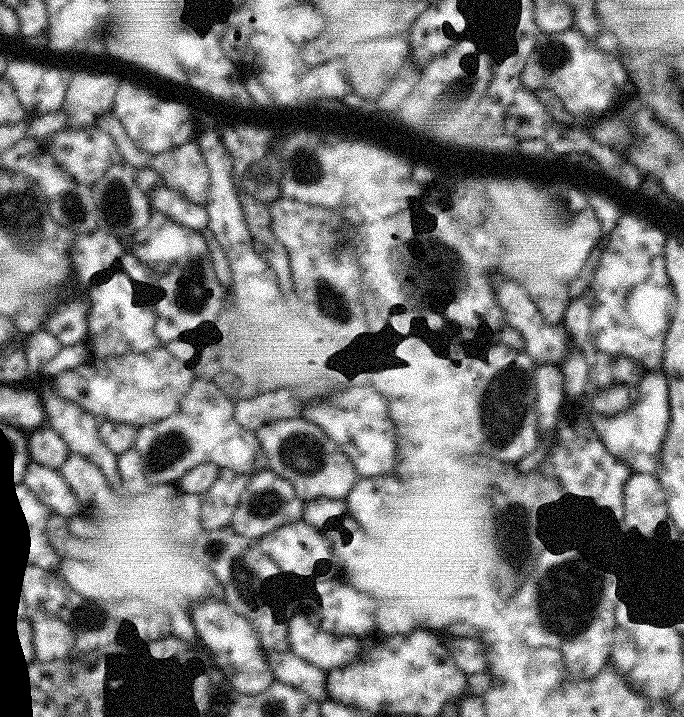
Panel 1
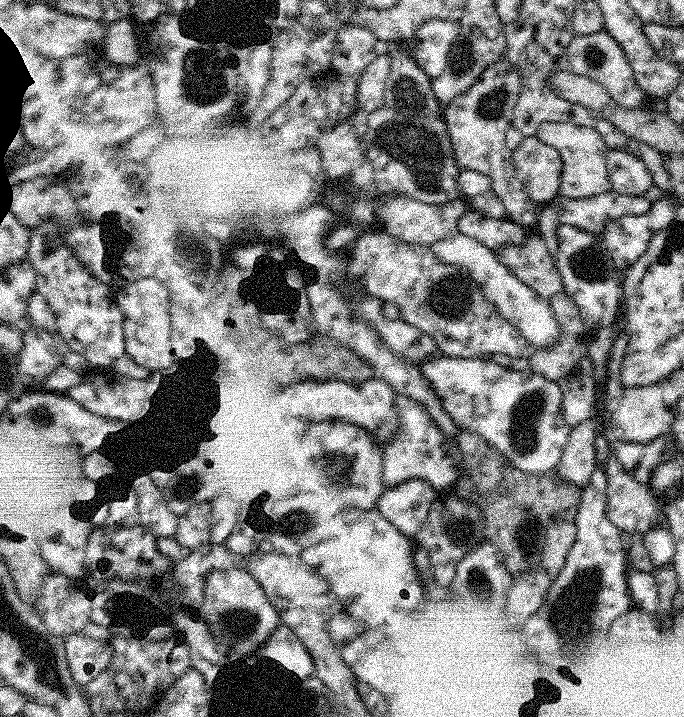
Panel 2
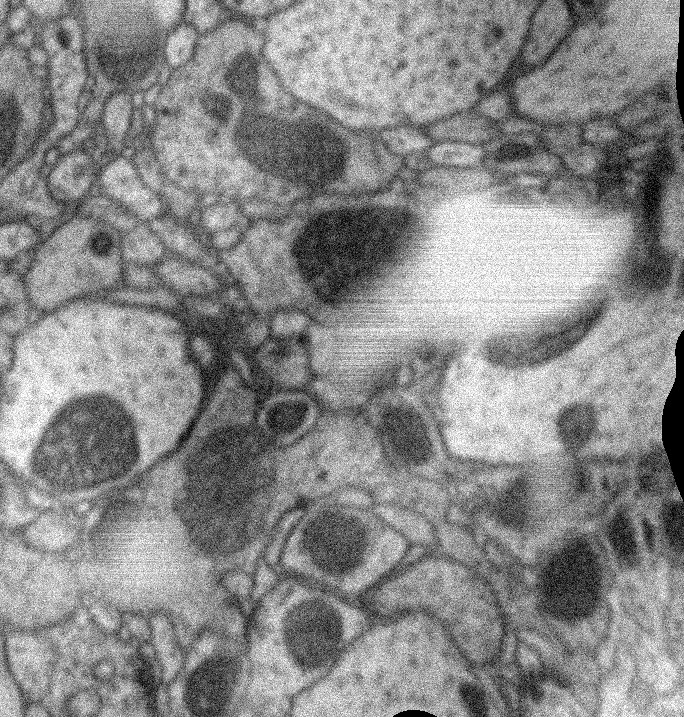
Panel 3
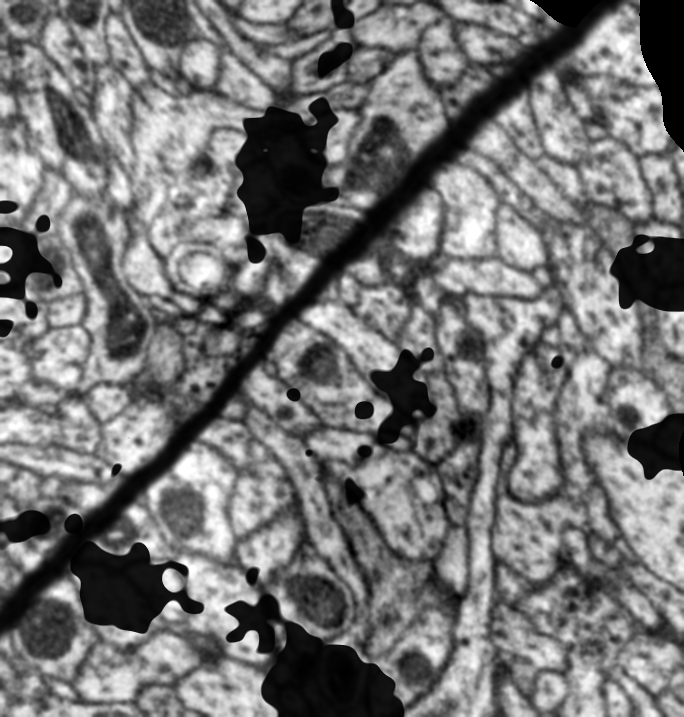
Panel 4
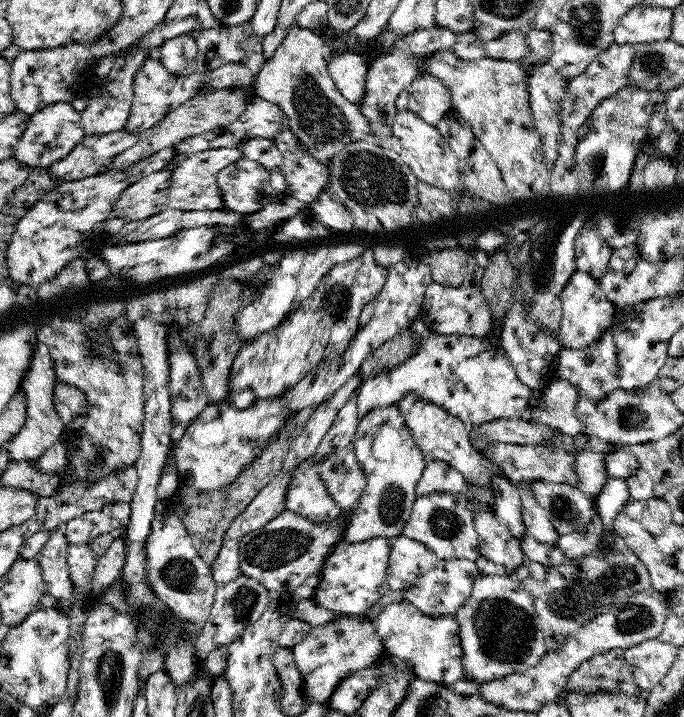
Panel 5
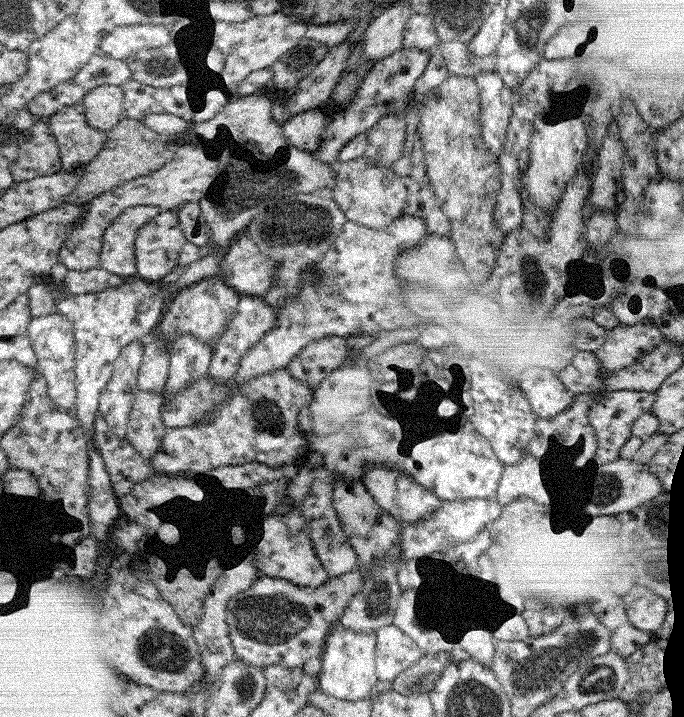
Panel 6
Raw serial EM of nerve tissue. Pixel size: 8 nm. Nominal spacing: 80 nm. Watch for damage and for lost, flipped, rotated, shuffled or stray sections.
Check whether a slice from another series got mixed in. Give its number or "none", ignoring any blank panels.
3

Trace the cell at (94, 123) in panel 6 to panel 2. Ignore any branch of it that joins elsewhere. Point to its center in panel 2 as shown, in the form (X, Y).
(588, 18)

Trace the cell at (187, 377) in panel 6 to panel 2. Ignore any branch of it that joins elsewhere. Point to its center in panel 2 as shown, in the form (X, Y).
(493, 233)

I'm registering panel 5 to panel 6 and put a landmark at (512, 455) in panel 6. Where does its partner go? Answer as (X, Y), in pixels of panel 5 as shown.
(535, 379)

